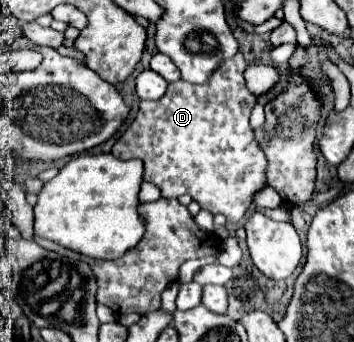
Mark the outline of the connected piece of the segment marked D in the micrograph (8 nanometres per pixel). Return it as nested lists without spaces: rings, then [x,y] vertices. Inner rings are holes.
[[[238,51],[234,57],[224,61],[210,81],[204,85],[192,85],[188,81],[174,81],[168,85],[164,97],[156,101],[142,101],[136,119],[126,129],[126,133],[112,147],[114,157],[132,159],[140,157],[144,161],[144,181],[150,181],[160,187],[162,197],[178,199],[188,193],[198,205],[212,215],[222,213],[228,223],[238,223],[244,219],[246,211],[252,205],[254,193],[266,185],[266,155],[254,139],[254,131],[248,123],[256,97],[244,85],[244,69],[247,64],[244,55]]]

